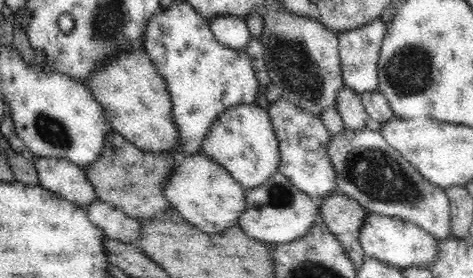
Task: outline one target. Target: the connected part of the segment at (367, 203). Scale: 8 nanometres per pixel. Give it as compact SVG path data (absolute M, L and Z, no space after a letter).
M368 128L360 130L344 129L337 133L331 133L332 142L329 154L335 171L338 172L338 192L357 200L366 213L378 216L398 218L405 223L413 223L426 232L431 233L436 239L455 238L450 234L450 207L449 200L444 188L430 184L408 161L400 155L396 149L384 141L380 131Z

